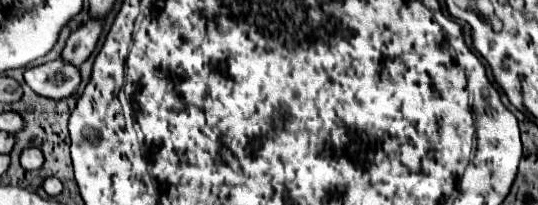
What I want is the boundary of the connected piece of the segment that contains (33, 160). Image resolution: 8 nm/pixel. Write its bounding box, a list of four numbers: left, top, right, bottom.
[20,148,44,170]

